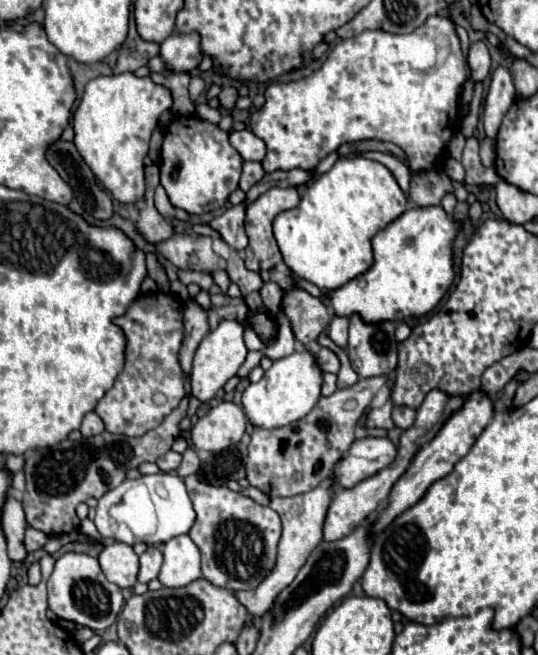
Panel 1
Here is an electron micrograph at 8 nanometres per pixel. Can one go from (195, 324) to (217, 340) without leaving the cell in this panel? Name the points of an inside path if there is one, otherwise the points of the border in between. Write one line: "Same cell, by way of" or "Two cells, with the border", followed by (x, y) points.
Two cells, with the border (190, 376), (195, 352), (197, 351), (197, 348), (199, 347), (201, 340), (203, 340), (203, 338), (210, 332)

